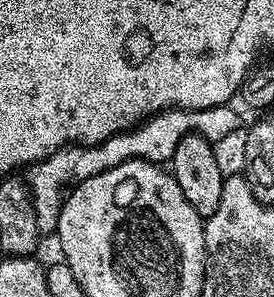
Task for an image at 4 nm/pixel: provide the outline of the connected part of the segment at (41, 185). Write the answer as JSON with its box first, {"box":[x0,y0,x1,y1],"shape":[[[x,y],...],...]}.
{"box":[25,103,239,233],"shape":[[[226,103],[205,110],[167,108],[156,116],[150,116],[142,124],[113,134],[100,144],[59,148],[43,160],[28,164],[25,179],[33,198],[33,210],[37,210],[37,226],[40,233],[54,233],[58,229],[61,206],[68,191],[76,184],[85,182],[85,178],[93,174],[113,170],[113,166],[121,166],[121,162],[130,160],[148,160],[151,164],[166,165],[173,158],[173,150],[177,150],[177,142],[189,135],[205,138],[216,146],[222,145],[222,140],[229,139],[239,128],[239,112],[231,107],[230,103]]]}

